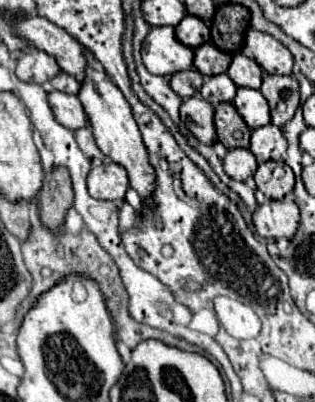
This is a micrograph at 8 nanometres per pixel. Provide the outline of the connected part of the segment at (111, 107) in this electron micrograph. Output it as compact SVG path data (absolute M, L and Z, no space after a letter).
M88 63L86 77L82 81L78 99L84 107L88 123L92 127L98 149L104 155L108 155L114 163L122 165L128 173L130 185L140 193L142 199L148 199L150 191L154 189L154 171L150 171L150 163L146 163L146 147L142 147L142 135L138 131L138 125L132 117L130 105L126 103L122 91L118 91L118 87L114 87L114 83L106 77L104 69Z

